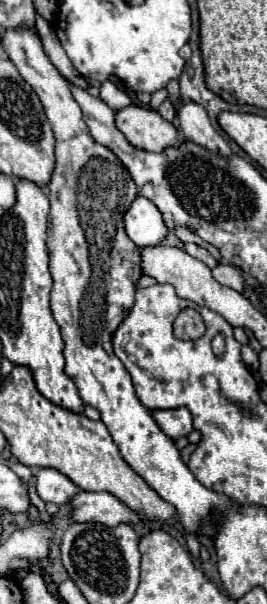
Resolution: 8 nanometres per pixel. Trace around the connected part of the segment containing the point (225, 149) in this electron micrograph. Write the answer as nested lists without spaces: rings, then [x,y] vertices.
[[[171,81],[167,85],[167,93],[171,103],[177,107],[177,117],[181,121],[181,129],[189,141],[195,141],[197,145],[203,145],[205,149],[211,149],[219,155],[231,155],[231,149],[227,141],[215,131],[215,127],[209,121],[207,111],[203,105],[193,101],[181,101],[179,95],[179,83]]]

